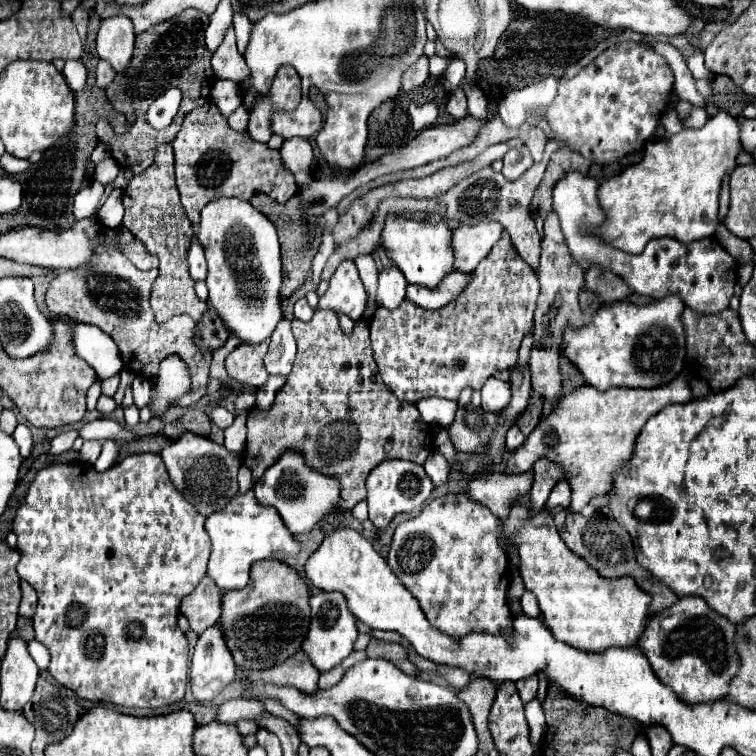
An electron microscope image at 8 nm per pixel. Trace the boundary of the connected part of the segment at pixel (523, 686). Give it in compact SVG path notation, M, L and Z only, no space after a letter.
M530 676L530 678L522 678L522 680L516 682L516 688L518 688L518 694L520 694L522 702L528 704L530 700L535 699L538 688L538 678L534 678L534 676Z

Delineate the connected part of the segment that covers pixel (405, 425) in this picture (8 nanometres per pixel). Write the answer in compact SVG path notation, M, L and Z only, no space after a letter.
M316 308L310 322L292 320L292 332L294 332L294 338L296 338L296 342L298 342L298 354L296 354L296 360L294 360L292 374L288 376L286 386L280 390L280 394L276 394L274 406L272 406L264 416L258 416L258 410L252 410L252 412L250 412L250 416L248 416L248 442L246 442L246 452L244 452L242 462L246 462L246 466L252 470L252 478L258 480L258 478L264 474L264 470L274 464L274 460L282 454L282 450L286 450L286 448L296 448L296 450L304 452L306 462L308 462L312 468L316 468L316 470L320 470L320 472L326 472L326 474L338 474L338 476L342 478L340 508L352 510L360 500L366 498L364 482L366 482L368 472L370 472L374 466L378 466L378 464L384 462L384 460L392 460L392 458L402 458L402 460L410 460L410 462L414 462L414 464L424 464L426 458L434 452L434 436L432 436L432 432L430 432L430 426L422 420L418 408L412 406L412 404L402 404L396 396L392 396L390 390L384 388L384 382L380 382L380 374L378 374L376 362L374 362L374 358L372 358L370 332L368 332L368 326L366 326L362 320L356 322L354 334L348 336L348 334L342 332L342 328L340 328L340 324L338 324L338 316L336 316L332 310L320 310L320 308Z

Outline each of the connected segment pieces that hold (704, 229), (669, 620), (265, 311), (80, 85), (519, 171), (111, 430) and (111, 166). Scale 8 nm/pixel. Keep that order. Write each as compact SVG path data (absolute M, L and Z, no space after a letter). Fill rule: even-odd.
M718 112L716 116L708 118L704 128L696 128L696 130L682 128L682 132L678 134L648 142L640 164L630 166L620 176L614 176L600 184L598 200L606 210L606 222L600 228L600 236L608 244L628 254L640 254L652 238L662 238L662 236L676 238L682 244L712 238L718 228L718 200L720 200L722 180L726 174L738 168L736 156L742 150L740 132L742 126L738 118L730 116L728 112Z
M684 596L674 606L654 614L644 630L644 634L638 640L638 648L644 650L642 654L648 658L656 678L670 686L676 696L690 704L702 704L702 702L714 702L720 700L724 694L728 694L728 682L734 678L736 668L740 668L740 660L736 658L734 648L734 624L728 622L724 616L716 614L700 596Z
M218 198L204 206L202 222L198 226L196 236L208 260L206 286L210 292L208 296L210 308L216 310L216 314L220 316L228 332L240 338L242 344L258 344L270 338L272 330L284 318L282 298L280 298L282 256L280 256L280 242L278 242L276 226L262 212L258 212L250 202L236 200L236 198ZM234 228L246 230L252 240L250 242L252 252L250 256L242 258L240 264L234 262L226 254L226 240ZM248 270L254 270L258 276L236 276Z
M68 60L64 70L62 70L68 86L74 92L82 92L86 88L86 80L88 80L88 70L84 68L84 64L80 60Z
M528 148L508 150L506 156L504 156L502 174L504 174L508 180L518 180L532 164L534 164L534 160L532 160L532 156L528 154Z
M98 418L98 420L86 422L78 430L78 434L84 440L100 440L100 442L108 440L108 438L112 438L112 440L130 440L130 438L134 438L134 434L128 428L120 426L118 422L114 422L110 418Z
M108 158L108 160L102 160L100 164L96 164L96 170L94 170L94 178L102 184L108 184L108 182L114 182L114 178L118 176L120 168L116 164L114 158Z

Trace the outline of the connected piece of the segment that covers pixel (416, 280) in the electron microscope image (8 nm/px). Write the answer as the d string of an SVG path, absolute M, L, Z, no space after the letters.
M390 214L382 232L382 248L388 258L402 270L410 284L420 284L426 288L438 288L438 284L454 272L454 250L452 250L452 230L444 224L414 222L404 220L402 216Z

